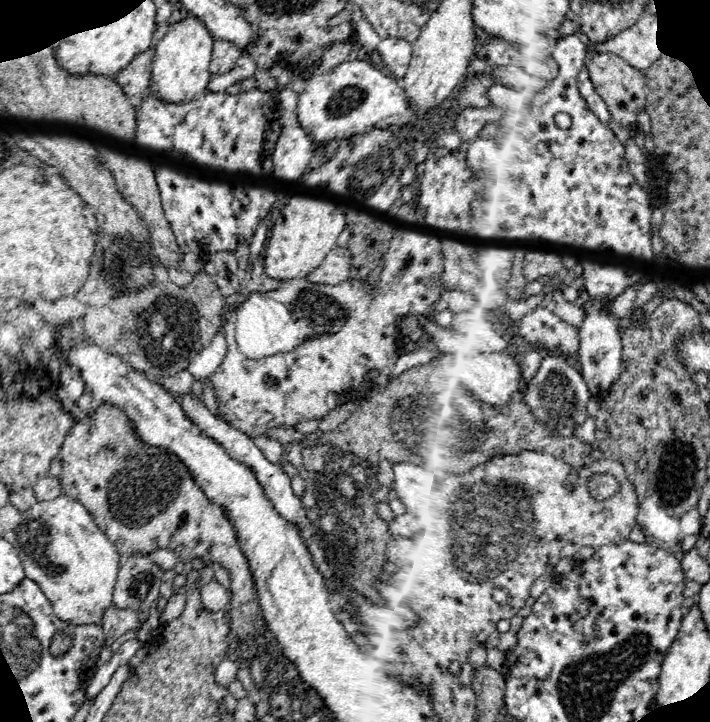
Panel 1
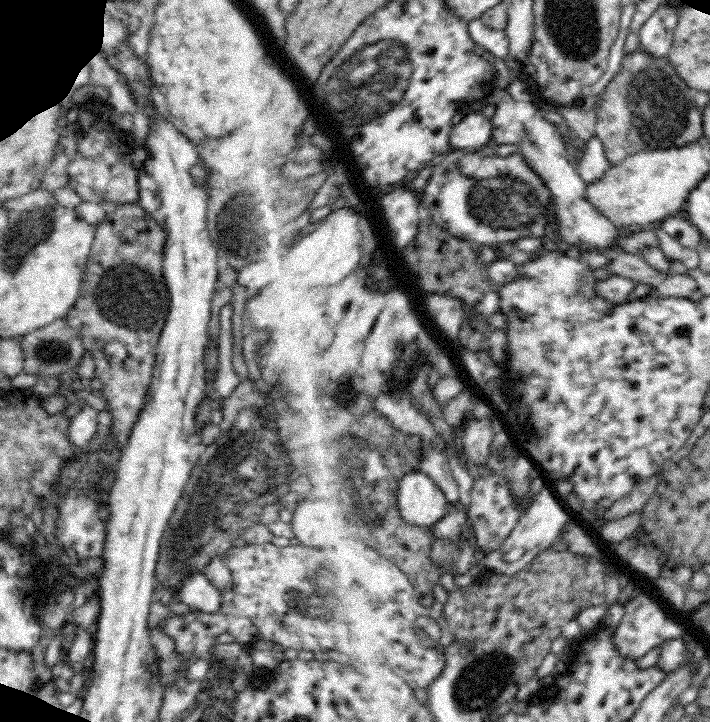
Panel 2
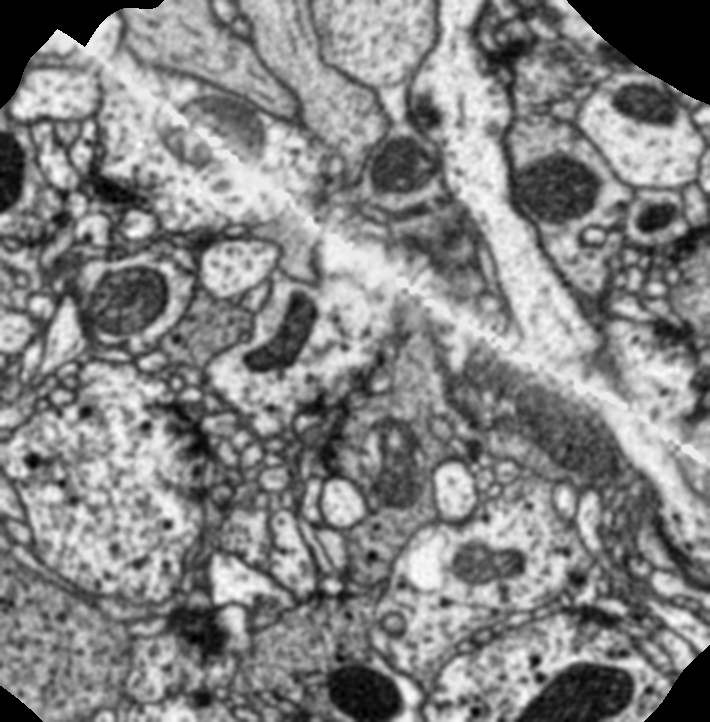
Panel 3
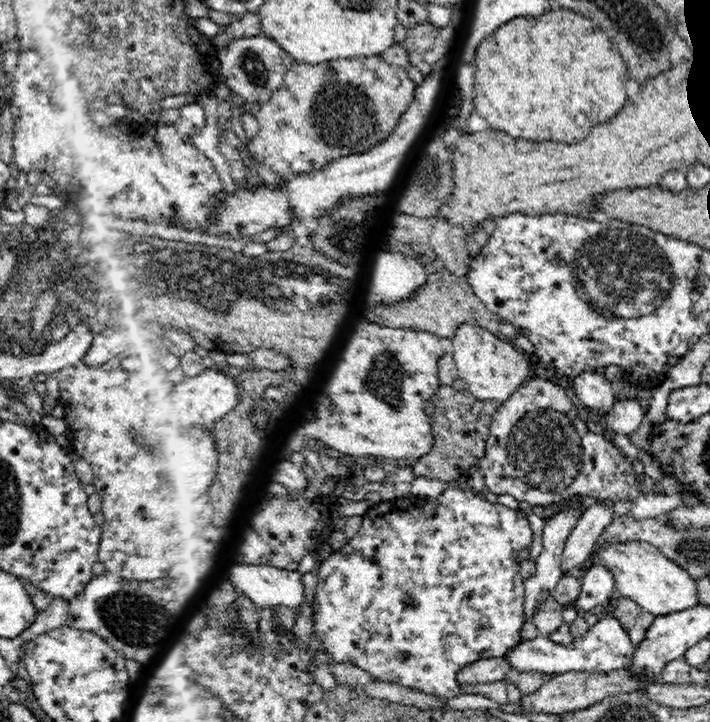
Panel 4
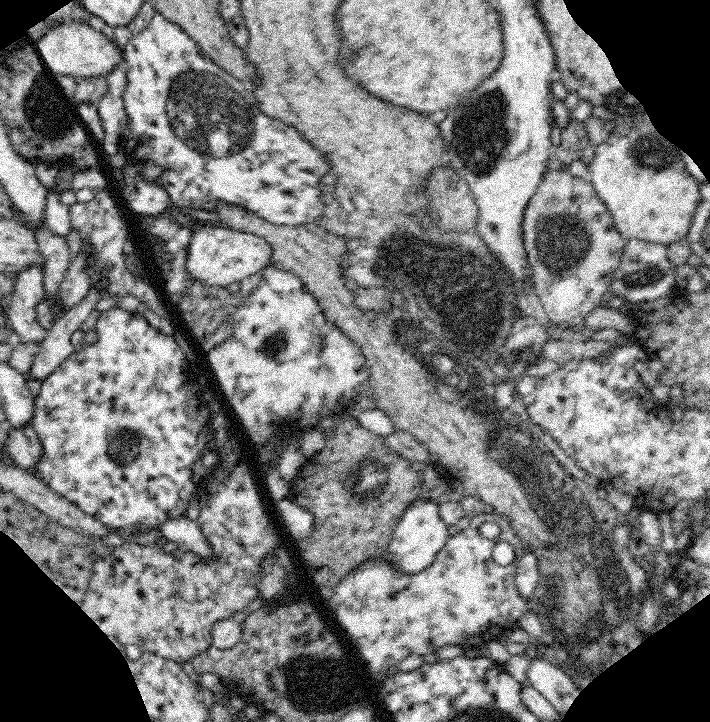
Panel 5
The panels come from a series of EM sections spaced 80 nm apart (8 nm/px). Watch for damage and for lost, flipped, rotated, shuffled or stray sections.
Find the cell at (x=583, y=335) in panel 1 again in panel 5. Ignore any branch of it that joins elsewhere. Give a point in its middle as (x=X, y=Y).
(x=183, y=531)

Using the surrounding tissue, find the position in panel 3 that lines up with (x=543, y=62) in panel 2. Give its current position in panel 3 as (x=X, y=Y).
(x=40, y=193)

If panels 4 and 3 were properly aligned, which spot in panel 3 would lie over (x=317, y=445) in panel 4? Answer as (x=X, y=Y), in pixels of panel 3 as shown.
(x=283, y=440)

